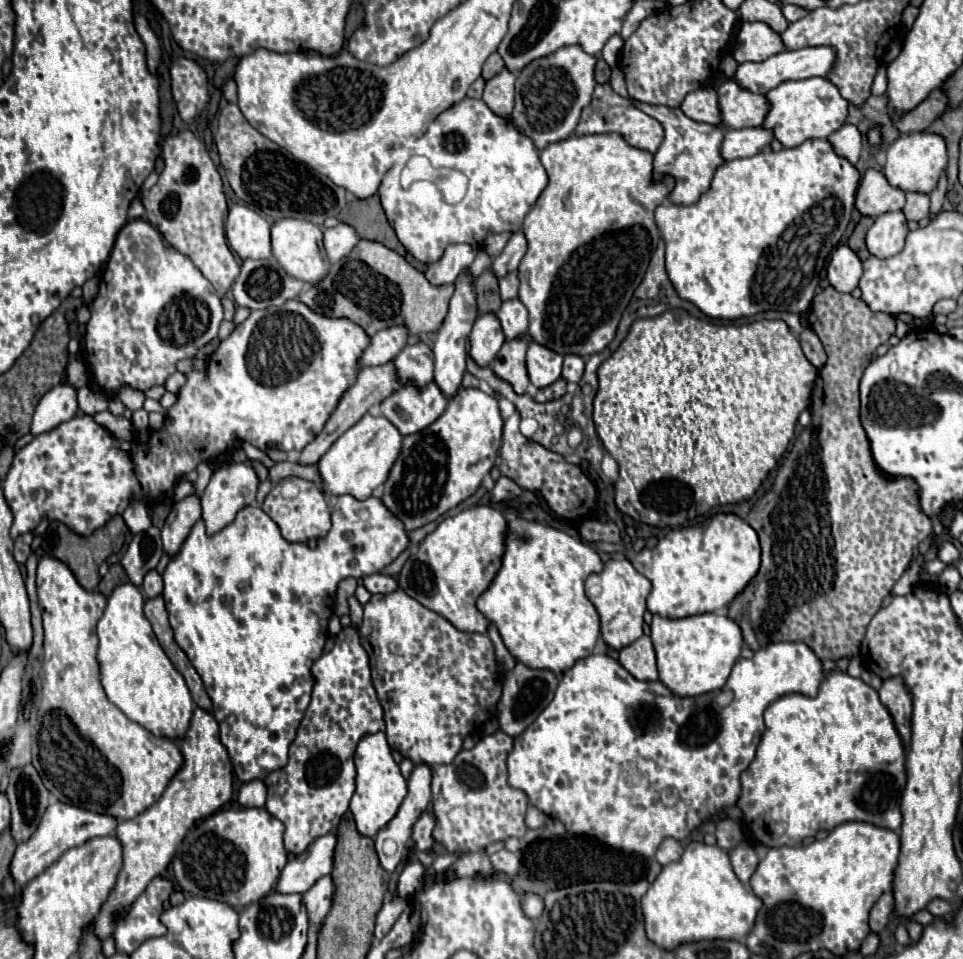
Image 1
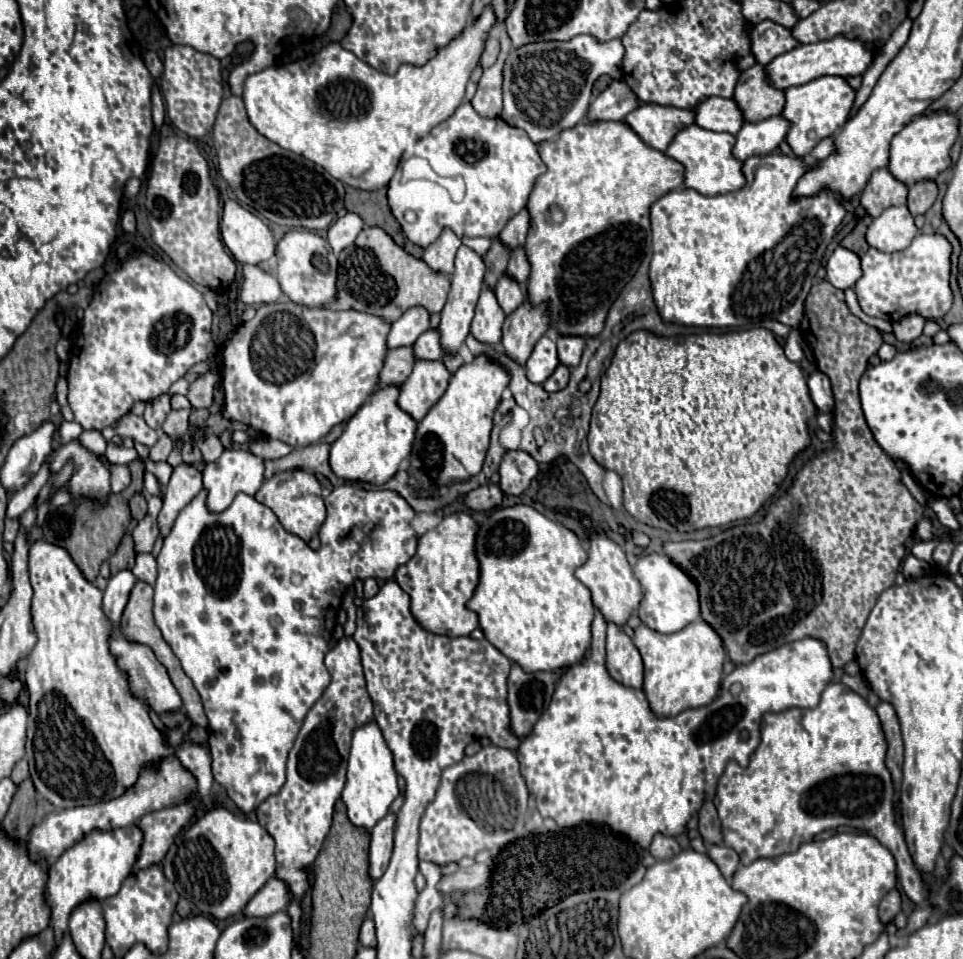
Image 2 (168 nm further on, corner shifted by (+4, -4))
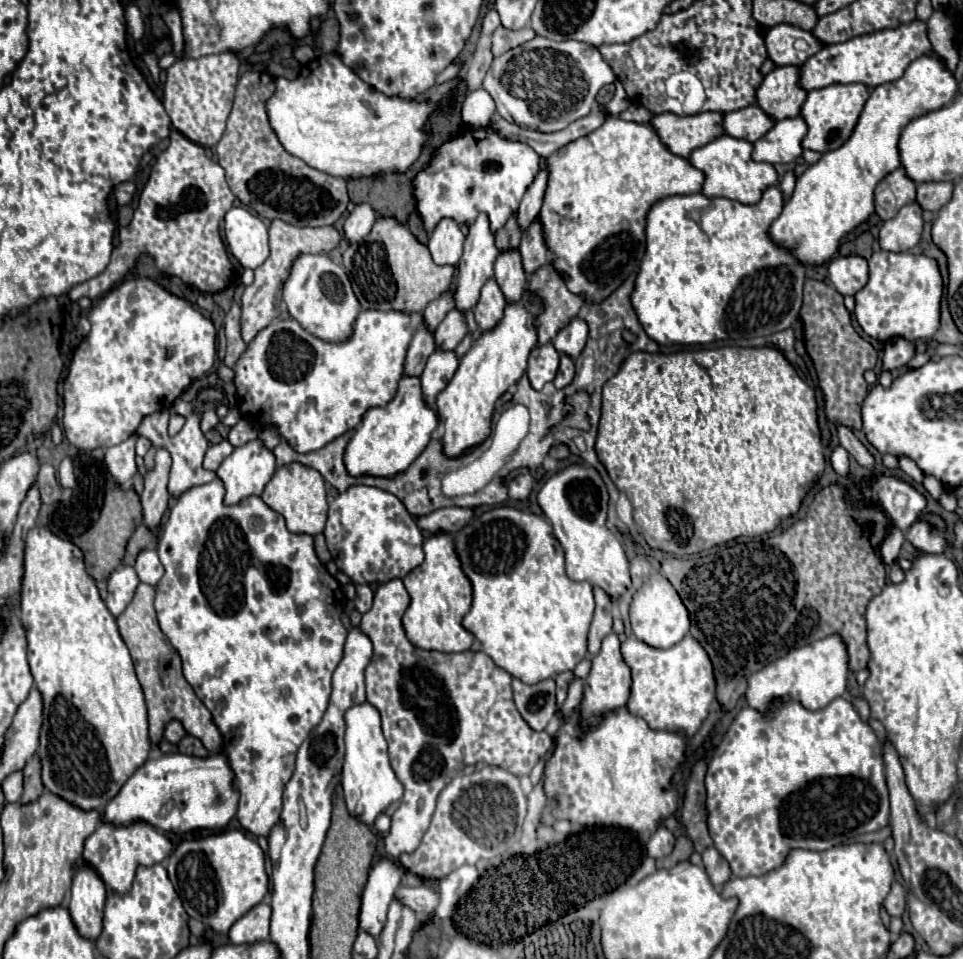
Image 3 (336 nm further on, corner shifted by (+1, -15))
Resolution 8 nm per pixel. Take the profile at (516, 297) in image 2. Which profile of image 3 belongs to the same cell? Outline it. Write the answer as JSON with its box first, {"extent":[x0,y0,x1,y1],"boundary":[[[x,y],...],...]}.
{"extent":[494,250,526,302],"boundary":[[[504,250],[496,258],[494,264],[494,278],[498,286],[502,288],[508,302],[520,300],[524,288],[526,288],[526,272],[522,268],[522,256],[520,250]]]}

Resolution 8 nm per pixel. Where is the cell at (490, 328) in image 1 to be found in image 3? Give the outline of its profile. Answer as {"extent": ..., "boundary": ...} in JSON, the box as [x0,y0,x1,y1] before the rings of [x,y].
{"extent":[474,278,506,330],"boundary":[[[490,278],[482,290],[480,290],[480,298],[474,306],[474,316],[476,316],[476,322],[482,330],[490,330],[494,328],[494,324],[498,324],[498,320],[502,318],[502,312],[504,312],[504,306],[506,306],[506,298],[500,290],[500,286],[496,284],[494,278]]]}

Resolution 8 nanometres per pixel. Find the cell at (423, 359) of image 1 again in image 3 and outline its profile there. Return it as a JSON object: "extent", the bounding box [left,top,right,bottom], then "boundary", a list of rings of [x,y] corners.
{"extent":[434,308,468,350],"boundary":[[[454,308],[446,314],[446,318],[440,322],[440,326],[434,330],[434,338],[436,338],[436,348],[446,348],[446,350],[454,350],[460,340],[468,334],[468,324],[464,318],[464,312]]]}

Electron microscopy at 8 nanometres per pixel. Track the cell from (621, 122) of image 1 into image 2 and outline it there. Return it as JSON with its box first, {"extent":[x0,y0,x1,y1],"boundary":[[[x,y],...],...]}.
{"extent":[623,105,695,151],"boundary":[[[641,105],[639,109],[631,111],[623,123],[629,125],[649,147],[657,151],[665,151],[671,143],[673,135],[693,125],[695,113],[685,109],[671,109],[663,105]]]}

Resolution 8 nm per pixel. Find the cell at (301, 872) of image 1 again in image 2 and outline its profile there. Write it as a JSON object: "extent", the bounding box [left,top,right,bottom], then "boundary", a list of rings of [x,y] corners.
{"extent":[243,877,293,917],"boundary":[[[271,877],[263,885],[263,889],[259,889],[259,893],[247,903],[247,909],[243,913],[247,917],[267,917],[271,913],[287,909],[291,901],[293,901],[293,893],[289,885],[279,877]]]}

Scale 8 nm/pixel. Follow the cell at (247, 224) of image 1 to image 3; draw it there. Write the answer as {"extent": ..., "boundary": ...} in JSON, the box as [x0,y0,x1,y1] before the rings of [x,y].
{"extent":[224,206,270,268],"boundary":[[[242,206],[228,210],[224,236],[230,252],[244,268],[258,268],[270,254],[266,224]]]}

